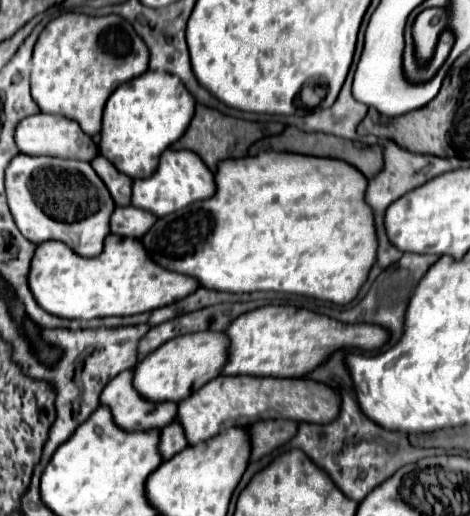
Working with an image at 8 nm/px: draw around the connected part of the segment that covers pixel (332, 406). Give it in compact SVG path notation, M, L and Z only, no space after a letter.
M218 376L178 404L178 420L188 444L202 444L212 436L232 428L250 426L262 418L290 418L296 422L326 424L338 416L340 392L308 378L258 378L258 376Z

